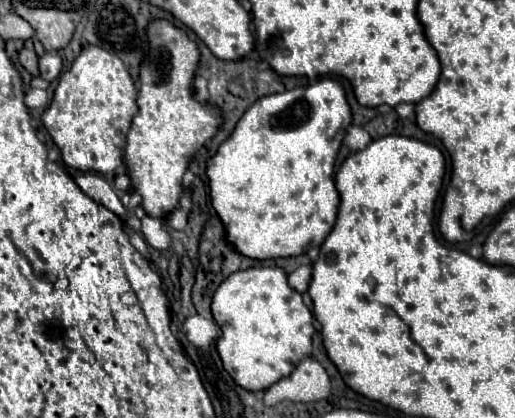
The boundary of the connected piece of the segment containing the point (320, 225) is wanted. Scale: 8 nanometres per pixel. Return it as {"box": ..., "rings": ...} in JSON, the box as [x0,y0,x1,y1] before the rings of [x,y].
{"box":[207,79,351,261],"rings":[[[321,79],[315,85],[309,87],[297,87],[293,91],[283,91],[283,93],[275,93],[275,95],[267,95],[257,99],[245,113],[243,117],[237,121],[233,133],[219,145],[217,153],[207,161],[207,179],[209,179],[209,189],[211,189],[211,205],[215,209],[215,213],[219,215],[223,227],[225,227],[225,241],[229,245],[235,247],[237,253],[249,257],[249,259],[257,259],[257,261],[265,261],[265,259],[279,259],[279,257],[295,257],[301,253],[307,253],[313,247],[319,247],[325,237],[329,235],[329,231],[335,225],[337,219],[337,209],[339,209],[339,193],[335,189],[333,183],[333,173],[335,173],[335,157],[337,151],[341,147],[343,135],[347,125],[351,123],[351,111],[345,99],[345,91],[341,87],[341,83],[337,79]]]}

